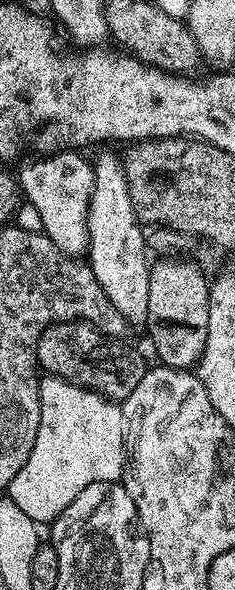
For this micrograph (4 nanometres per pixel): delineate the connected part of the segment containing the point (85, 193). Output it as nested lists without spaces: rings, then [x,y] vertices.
[[[78,152],[61,153],[60,162],[36,162],[26,167],[18,178],[23,197],[41,215],[44,234],[70,258],[85,255],[89,244],[88,214],[93,192],[93,170],[92,164],[81,156]]]

